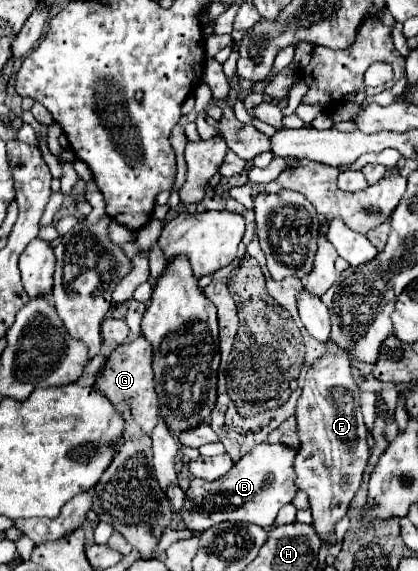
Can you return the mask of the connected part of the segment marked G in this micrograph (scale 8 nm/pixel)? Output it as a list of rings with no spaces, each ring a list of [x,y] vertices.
[[[136,337],[130,343],[122,343],[116,351],[112,351],[102,367],[102,377],[94,385],[98,391],[102,391],[114,405],[116,403],[128,403],[132,407],[132,417],[136,423],[146,431],[152,433],[158,421],[158,395],[154,389],[154,375],[152,375],[152,347],[144,337]]]

